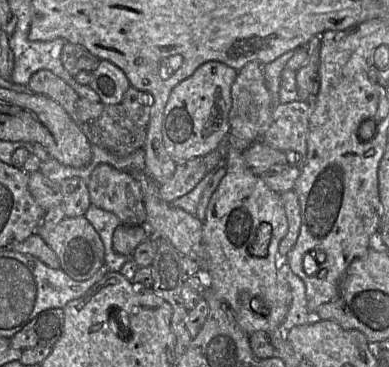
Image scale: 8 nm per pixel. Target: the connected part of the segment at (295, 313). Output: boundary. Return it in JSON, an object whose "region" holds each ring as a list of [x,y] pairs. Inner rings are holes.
{"region":[[[286,262],[281,264],[278,275],[287,280],[292,292],[292,301],[283,320],[282,328],[288,332],[291,328],[311,322],[311,314],[307,309],[306,288],[303,281],[295,275]]]}

